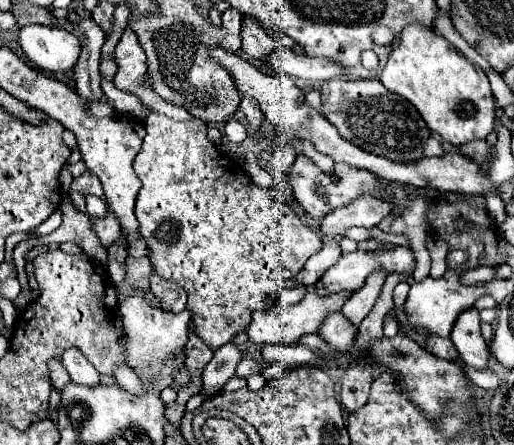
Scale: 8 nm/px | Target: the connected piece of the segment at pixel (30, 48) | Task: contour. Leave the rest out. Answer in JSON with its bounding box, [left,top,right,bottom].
[18,25,80,73]

